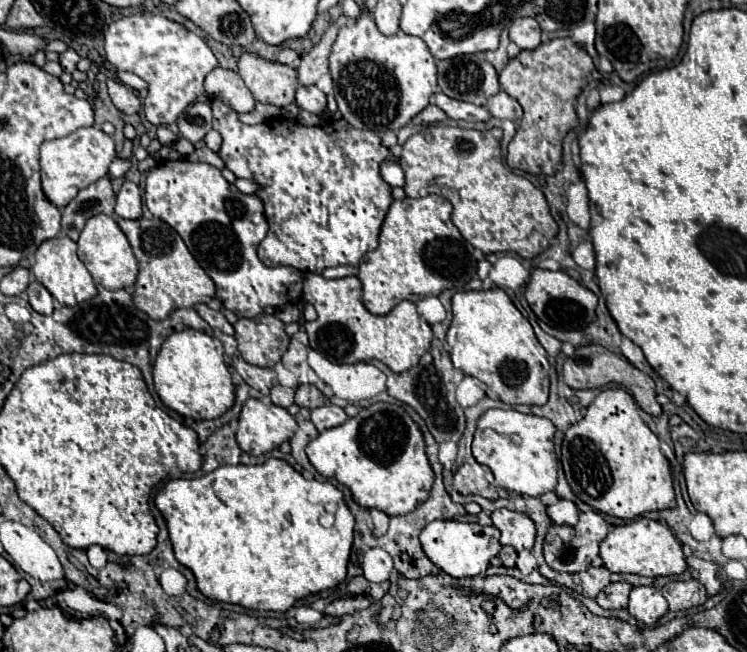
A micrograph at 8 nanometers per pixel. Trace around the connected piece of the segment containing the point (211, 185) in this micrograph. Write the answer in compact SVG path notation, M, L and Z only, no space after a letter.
M180 158L148 172L144 198L148 210L182 236L192 256L214 280L216 296L224 308L240 318L254 318L266 306L296 304L302 296L302 272L290 266L268 268L258 260L256 248L268 232L262 202L254 194L248 196L232 188L218 168Z

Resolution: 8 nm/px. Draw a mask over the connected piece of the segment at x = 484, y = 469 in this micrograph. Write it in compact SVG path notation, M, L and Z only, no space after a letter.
M472 456L454 472L454 490L460 494L478 494L488 500L498 498L494 476L488 466L478 464Z

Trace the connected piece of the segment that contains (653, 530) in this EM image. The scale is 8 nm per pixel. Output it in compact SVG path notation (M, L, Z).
M638 518L632 524L614 526L608 538L600 544L600 556L610 572L620 574L642 574L656 578L656 576L678 576L688 570L682 544L678 542L670 526L650 518Z

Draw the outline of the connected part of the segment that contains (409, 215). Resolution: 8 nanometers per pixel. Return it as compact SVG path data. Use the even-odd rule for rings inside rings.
M436 194L392 202L380 228L380 244L364 256L358 272L362 300L372 314L388 314L402 300L438 296L442 290L462 288L476 278L474 246L460 236L450 214L452 204Z

